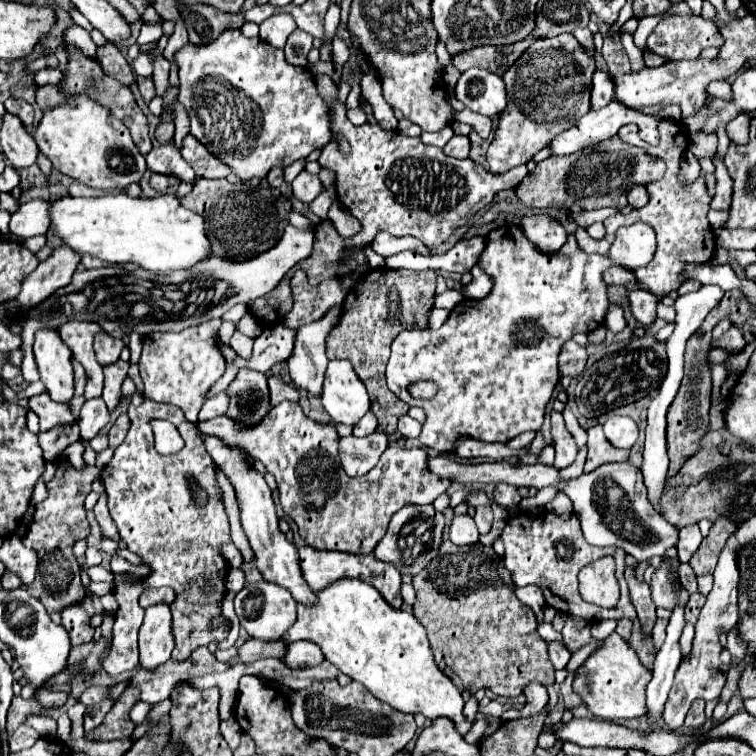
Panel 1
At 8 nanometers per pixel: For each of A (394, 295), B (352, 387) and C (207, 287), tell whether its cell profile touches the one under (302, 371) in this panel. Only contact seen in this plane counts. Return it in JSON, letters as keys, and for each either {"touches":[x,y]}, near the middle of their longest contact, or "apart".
{"A":{"touches":[329,332]},"B":{"touches":[323,377]},"C":"apart"}

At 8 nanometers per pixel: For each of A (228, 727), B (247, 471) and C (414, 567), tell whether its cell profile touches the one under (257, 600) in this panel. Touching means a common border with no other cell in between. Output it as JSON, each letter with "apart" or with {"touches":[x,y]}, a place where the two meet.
{"A":"apart","B":{"touches":[283,588]},"C":"apart"}

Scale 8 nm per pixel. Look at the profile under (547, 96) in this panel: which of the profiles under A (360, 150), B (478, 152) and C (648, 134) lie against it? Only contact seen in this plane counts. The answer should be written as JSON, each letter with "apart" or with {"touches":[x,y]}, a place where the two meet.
{"A":{"touches":[504,172]},"B":{"touches":[487,147]},"C":{"touches":[569,127]}}

